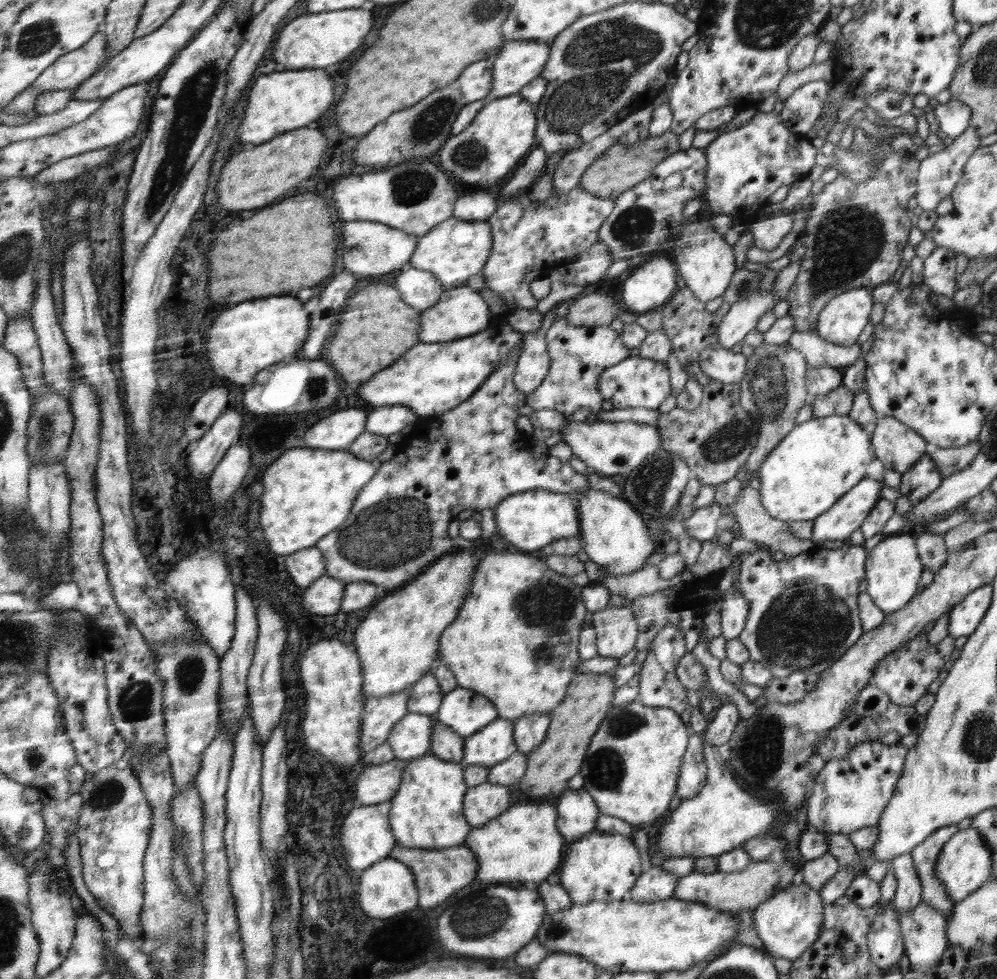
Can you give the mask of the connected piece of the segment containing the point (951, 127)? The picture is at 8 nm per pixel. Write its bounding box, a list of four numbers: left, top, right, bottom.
[934,98,973,139]

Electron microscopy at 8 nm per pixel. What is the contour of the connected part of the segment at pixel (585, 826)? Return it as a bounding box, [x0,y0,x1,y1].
[556,788,601,844]

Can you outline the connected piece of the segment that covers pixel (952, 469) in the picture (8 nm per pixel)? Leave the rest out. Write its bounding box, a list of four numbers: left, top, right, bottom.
[931,440,981,479]

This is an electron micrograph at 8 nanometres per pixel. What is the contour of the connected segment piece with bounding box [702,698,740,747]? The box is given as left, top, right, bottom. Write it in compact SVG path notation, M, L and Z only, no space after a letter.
M732 698L714 712L714 718L710 720L706 729L706 737L702 738L703 746L707 743L712 747L720 747L730 741L730 736L740 720L738 708Z

